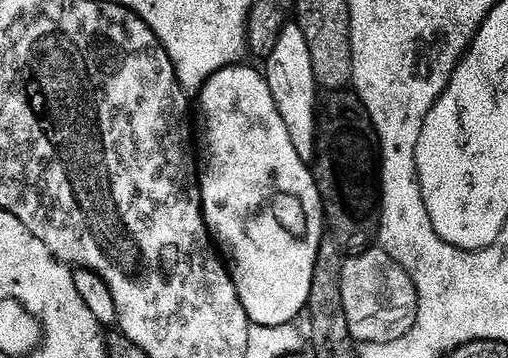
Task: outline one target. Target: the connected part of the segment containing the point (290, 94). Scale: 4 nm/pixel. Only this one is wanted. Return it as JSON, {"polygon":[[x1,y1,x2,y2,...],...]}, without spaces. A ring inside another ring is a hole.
{"polygon":[[294,23,285,24,284,30,274,43,274,51,266,58,262,72,268,78,270,95,278,107,278,115,282,115,282,123,286,123,286,131,290,131,290,143,294,143,294,151,305,163,313,160,316,152,316,111,318,108,318,86,314,79,314,67,310,63,310,47,306,47,306,35,302,35,302,27]]}

